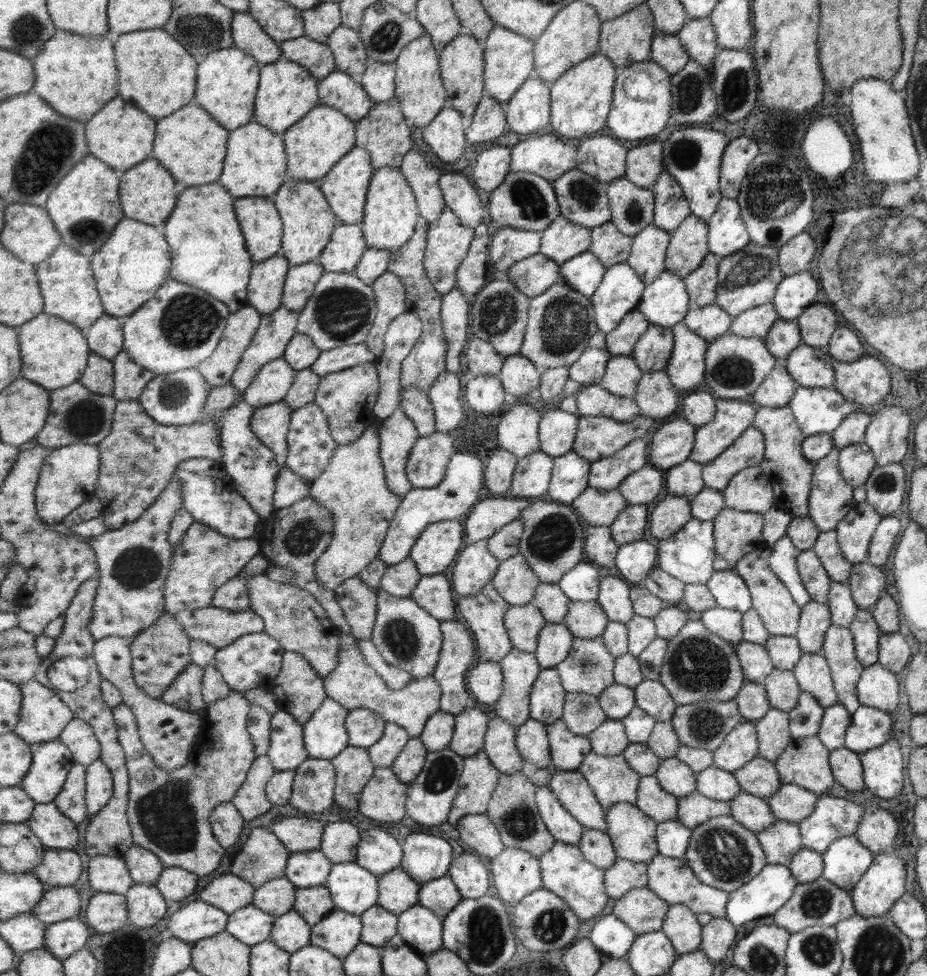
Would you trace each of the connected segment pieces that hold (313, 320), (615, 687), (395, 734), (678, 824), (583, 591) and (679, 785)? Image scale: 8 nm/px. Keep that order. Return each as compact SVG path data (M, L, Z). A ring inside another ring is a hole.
M325 272L308 304L299 313L297 331L309 335L322 351L333 350L347 343L363 344L378 313L376 291L355 272Z
M617 682L608 686L599 697L601 706L609 719L622 720L637 707L636 690Z
M388 723L381 740L368 748L375 767L392 768L411 737L405 727Z
M678 819L661 822L658 825L657 840L661 854L673 858L685 858L692 840L692 829Z
M587 561L570 570L558 584L572 600L589 602L598 600L602 579L599 568Z
M676 756L663 760L655 776L669 794L679 798L697 791L698 773Z

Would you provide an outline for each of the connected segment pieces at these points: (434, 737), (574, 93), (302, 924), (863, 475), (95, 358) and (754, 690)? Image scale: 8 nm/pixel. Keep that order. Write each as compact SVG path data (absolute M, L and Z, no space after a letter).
M440 710L428 720L420 739L430 753L439 752L450 746L455 732L456 715Z
M597 52L592 57L589 57L580 65L575 66L568 73L560 77L552 87L552 128L562 139L577 138L583 139L583 136L595 136L604 132L608 126L608 116L612 111L612 102L614 97L614 89L617 80L617 66L613 63L608 55Z
M295 909L276 917L272 930L273 941L291 954L310 944L312 926Z
M863 442L849 444L839 449L837 468L841 479L855 489L862 486L874 467L874 458Z
M92 352L88 360L88 368L79 381L97 394L111 396L116 385L115 378L113 361Z
M749 681L740 686L740 692L732 699L744 721L759 721L770 707L764 686Z

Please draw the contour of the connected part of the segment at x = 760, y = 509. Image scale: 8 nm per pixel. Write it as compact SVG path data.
M759 466L741 469L722 491L724 508L765 514L774 497L768 476Z

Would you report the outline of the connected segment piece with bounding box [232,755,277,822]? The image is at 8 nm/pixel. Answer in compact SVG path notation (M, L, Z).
M268 755L259 756L244 785L237 791L232 803L240 810L241 816L247 822L259 818L261 814L267 814L275 807L269 800L266 786L276 771Z

